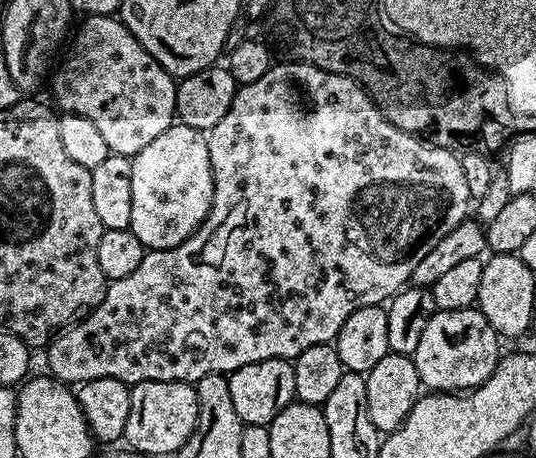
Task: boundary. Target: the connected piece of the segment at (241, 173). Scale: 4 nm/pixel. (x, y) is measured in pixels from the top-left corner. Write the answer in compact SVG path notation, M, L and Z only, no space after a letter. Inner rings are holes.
M275 63L268 74L256 78L256 82L241 85L232 98L232 106L228 106L228 114L224 114L224 118L220 118L220 122L210 129L206 141L214 175L214 197L202 225L175 248L147 251L140 266L136 266L128 278L109 281L101 302L89 309L73 326L51 339L45 352L50 363L48 372L53 379L67 386L81 386L96 378L116 378L127 386L145 380L197 382L209 372L229 374L240 366L261 360L293 361L294 357L308 350L308 346L337 341L340 326L344 326L346 319L356 310L373 304L385 305L397 296L410 284L412 270L416 270L416 265L432 251L432 246L436 246L440 238L467 219L466 207L469 209L472 204L468 182L464 182L461 159L451 149L438 148L392 126L392 122L380 114L362 85L355 80L326 72L315 64L289 63Z

